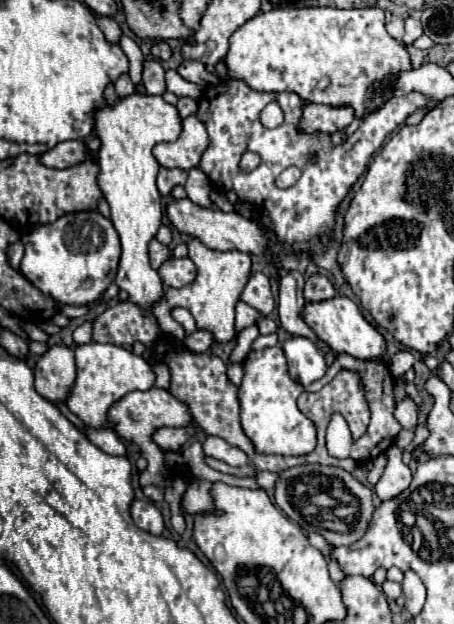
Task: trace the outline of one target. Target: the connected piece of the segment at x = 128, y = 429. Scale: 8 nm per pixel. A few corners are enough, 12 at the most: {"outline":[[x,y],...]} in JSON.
{"outline":[[165,389],[133,391],[109,409],[119,437],[149,459],[141,485],[169,485],[151,441],[159,427],[193,425],[189,405]]}

